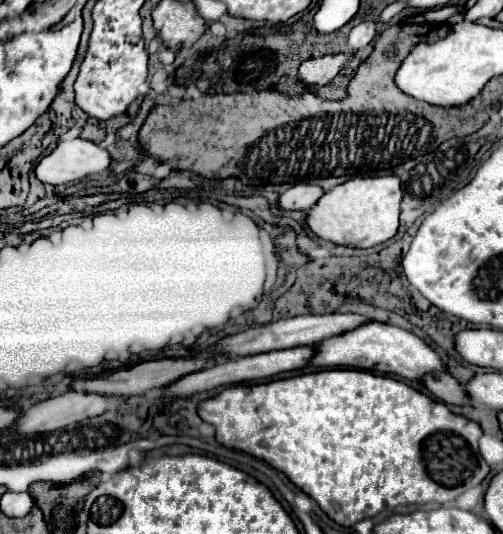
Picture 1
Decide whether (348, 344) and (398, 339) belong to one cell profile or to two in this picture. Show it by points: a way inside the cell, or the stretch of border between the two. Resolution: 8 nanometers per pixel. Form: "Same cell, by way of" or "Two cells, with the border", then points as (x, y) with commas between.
Same cell, by way of (354, 339)

